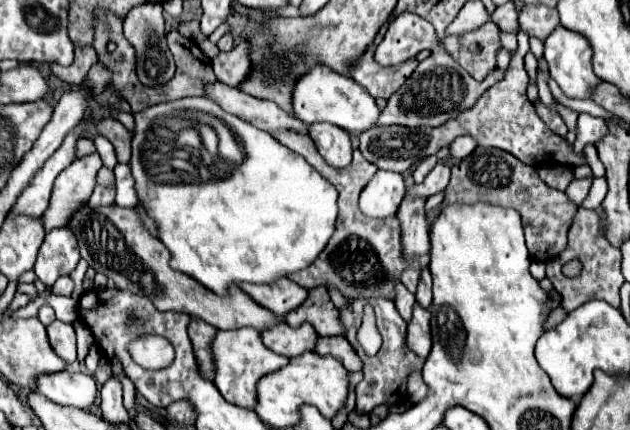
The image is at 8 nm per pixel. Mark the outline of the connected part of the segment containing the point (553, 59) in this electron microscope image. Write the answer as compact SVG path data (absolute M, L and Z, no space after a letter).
M563 25L555 27L555 31L545 39L545 59L549 63L551 77L559 83L563 93L573 99L589 99L591 89L599 83L599 77L595 77L592 68L592 48L589 41L575 31L565 29Z

